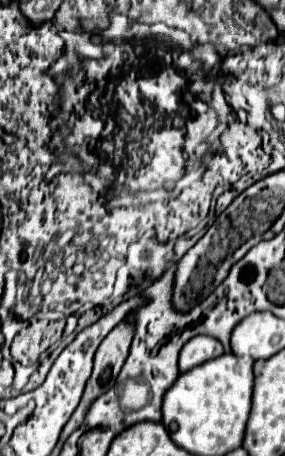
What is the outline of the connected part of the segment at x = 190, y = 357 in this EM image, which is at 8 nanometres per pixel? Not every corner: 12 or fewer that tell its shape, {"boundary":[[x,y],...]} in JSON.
{"boundary":[[195,336],[179,354],[179,370],[189,372],[223,354],[217,338]]}

